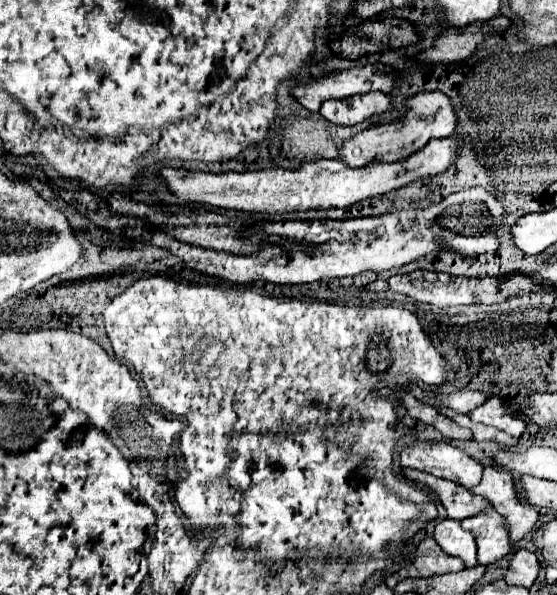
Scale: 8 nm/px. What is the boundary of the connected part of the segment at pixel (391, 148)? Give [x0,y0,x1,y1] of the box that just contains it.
[340,92,458,166]

